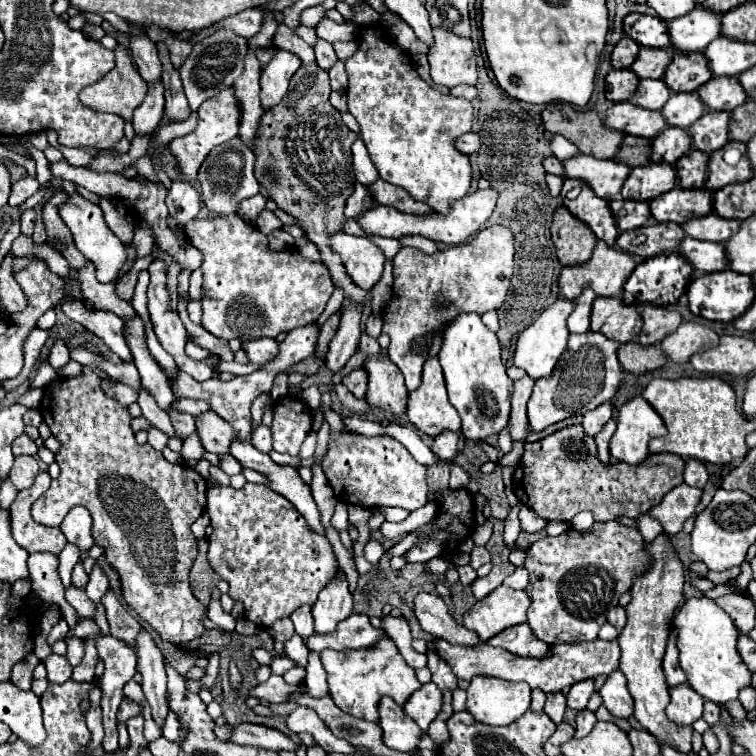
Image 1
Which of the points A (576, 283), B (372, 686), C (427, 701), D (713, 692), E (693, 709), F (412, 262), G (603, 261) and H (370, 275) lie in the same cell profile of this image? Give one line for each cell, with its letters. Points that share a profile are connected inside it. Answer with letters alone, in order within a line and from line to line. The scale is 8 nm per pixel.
A G
B
C
D
E
F
H

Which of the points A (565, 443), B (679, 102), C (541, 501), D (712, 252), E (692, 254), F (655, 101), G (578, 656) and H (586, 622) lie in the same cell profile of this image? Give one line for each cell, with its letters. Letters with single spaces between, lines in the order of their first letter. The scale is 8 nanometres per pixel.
A C
B
D E
F
G
H

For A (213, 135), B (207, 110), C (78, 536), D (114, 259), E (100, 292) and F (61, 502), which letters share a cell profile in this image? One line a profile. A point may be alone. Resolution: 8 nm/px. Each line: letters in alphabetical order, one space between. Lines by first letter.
A B
C
D
E
F

